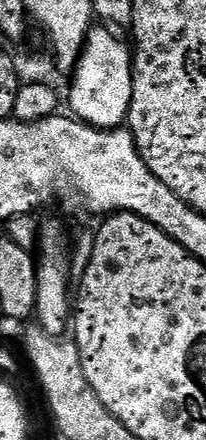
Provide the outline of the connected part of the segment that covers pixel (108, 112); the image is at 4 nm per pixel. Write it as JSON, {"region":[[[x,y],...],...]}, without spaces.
{"region":[[[94,26],[90,29],[90,35],[86,38],[86,44],[82,47],[82,55],[78,58],[78,64],[74,67],[70,84],[70,108],[77,119],[83,124],[91,124],[94,128],[117,128],[129,117],[130,103],[132,102],[132,86],[134,85],[134,70],[132,67],[132,52],[121,40],[117,31],[106,26]]]}

